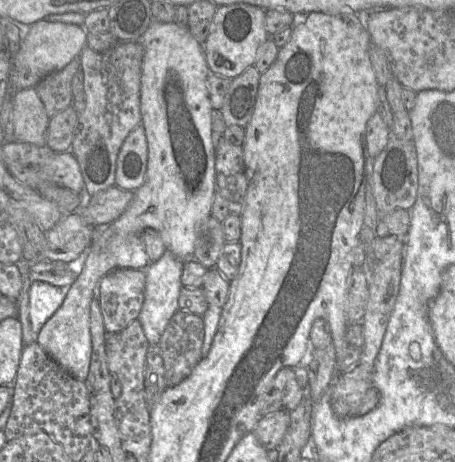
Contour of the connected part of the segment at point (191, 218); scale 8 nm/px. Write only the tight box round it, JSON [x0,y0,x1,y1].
[37,20,217,381]

